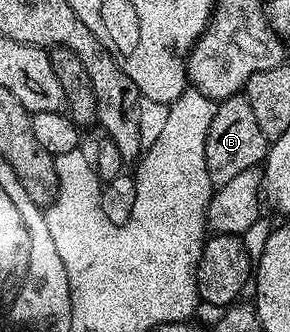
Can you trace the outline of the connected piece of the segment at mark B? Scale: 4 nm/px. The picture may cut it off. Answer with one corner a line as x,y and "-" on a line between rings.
246,96
226,97
218,102
213,123
209,126
209,135
205,143
205,167
209,171
212,186
218,187
237,179
243,171
262,166
267,160
269,140
262,133
253,107

